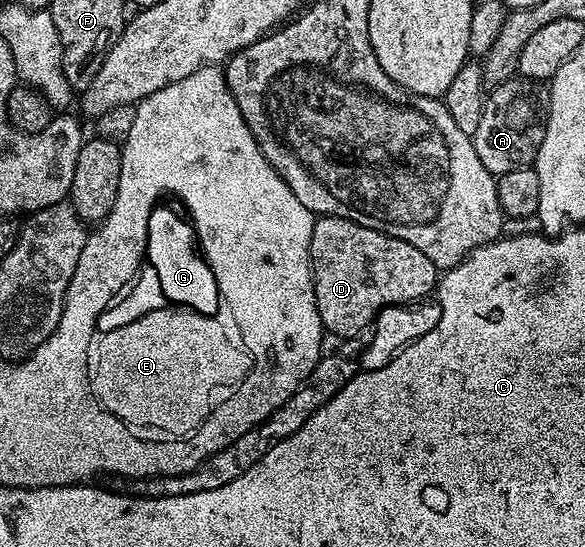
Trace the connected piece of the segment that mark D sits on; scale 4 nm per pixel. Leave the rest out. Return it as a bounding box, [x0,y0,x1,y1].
[309,216,439,337]

